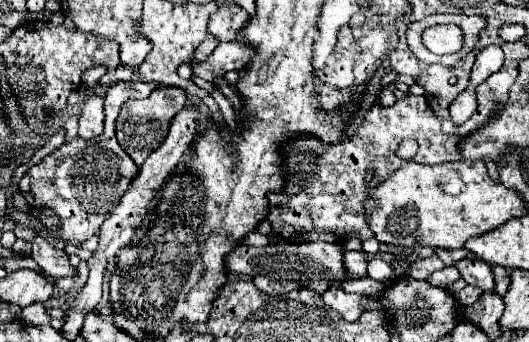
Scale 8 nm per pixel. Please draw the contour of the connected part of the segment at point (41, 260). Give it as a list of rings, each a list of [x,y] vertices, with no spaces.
[[[38,235],[32,241],[32,259],[40,265],[42,271],[54,277],[72,277],[76,273],[76,269],[68,263],[68,255],[60,249],[54,249]]]

